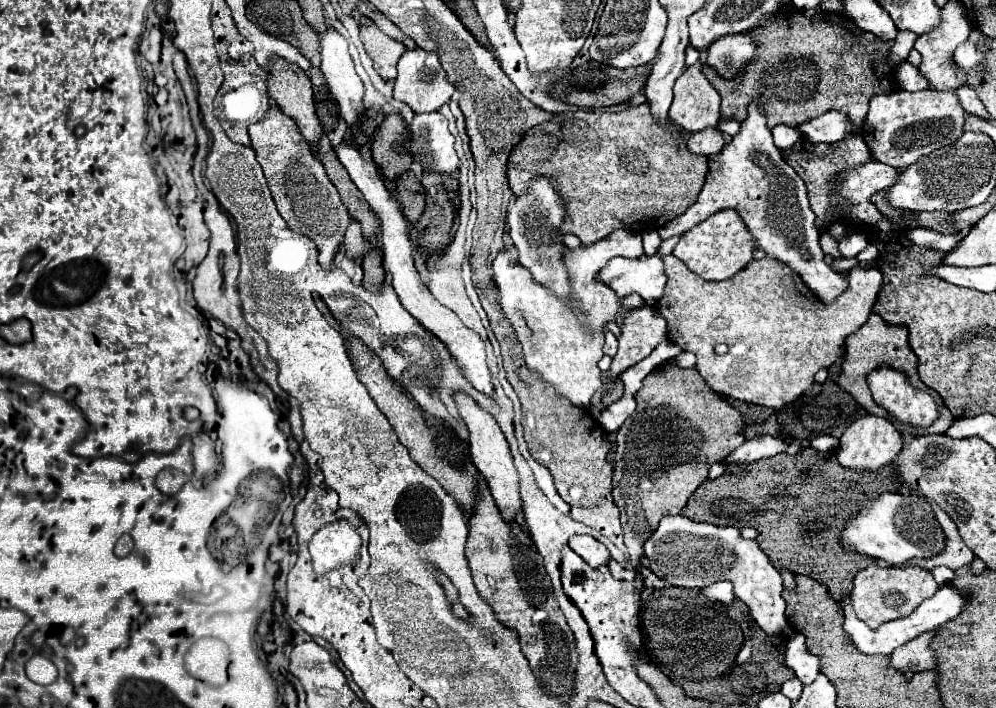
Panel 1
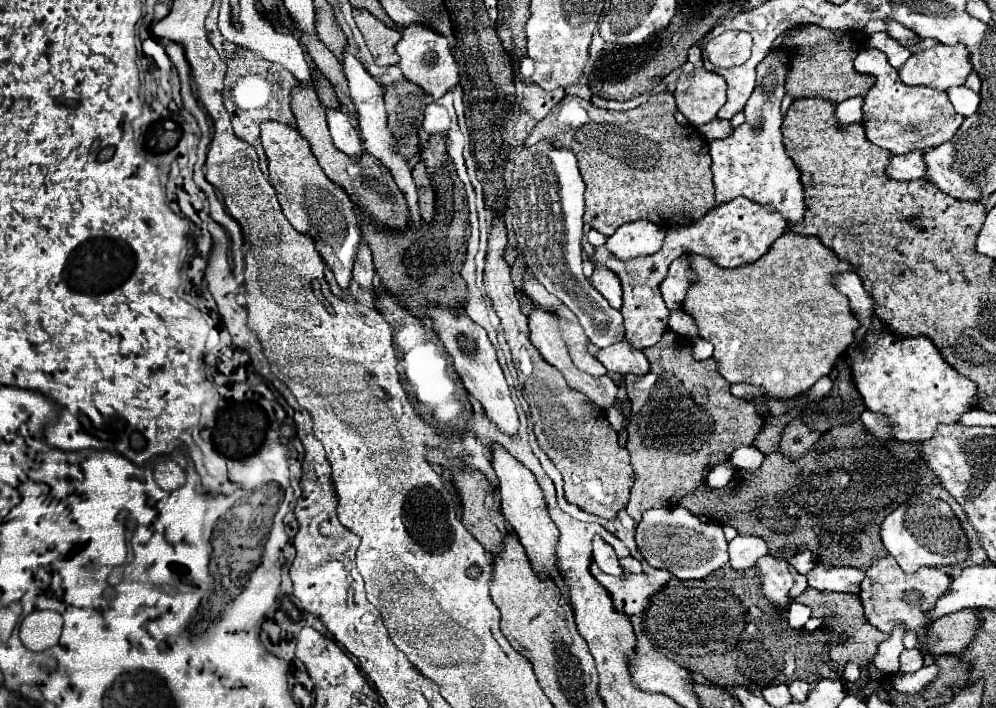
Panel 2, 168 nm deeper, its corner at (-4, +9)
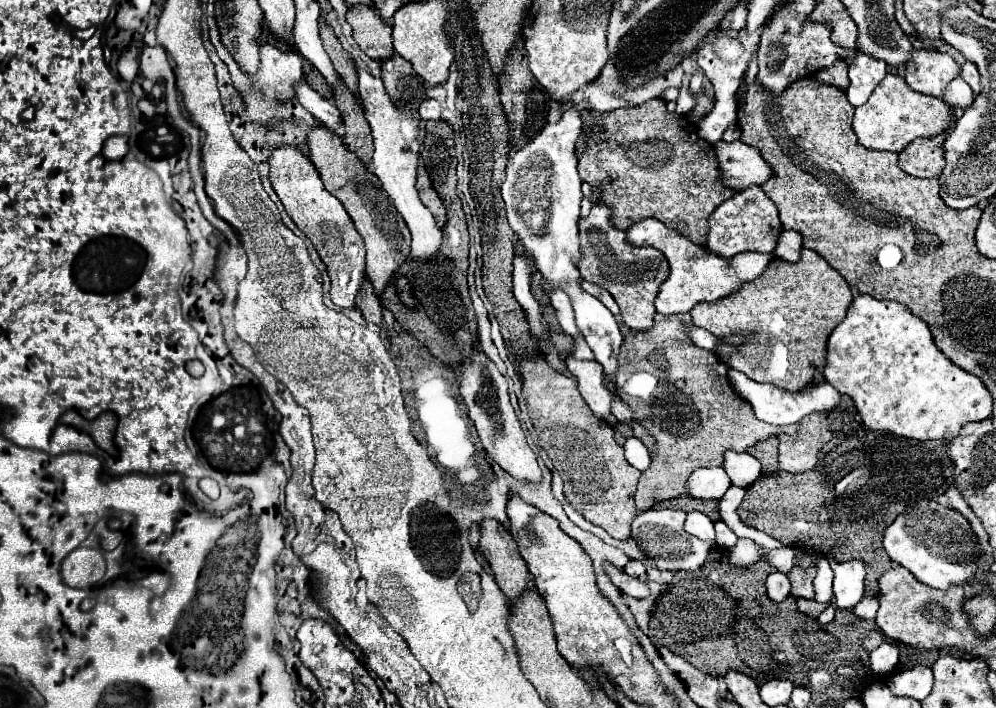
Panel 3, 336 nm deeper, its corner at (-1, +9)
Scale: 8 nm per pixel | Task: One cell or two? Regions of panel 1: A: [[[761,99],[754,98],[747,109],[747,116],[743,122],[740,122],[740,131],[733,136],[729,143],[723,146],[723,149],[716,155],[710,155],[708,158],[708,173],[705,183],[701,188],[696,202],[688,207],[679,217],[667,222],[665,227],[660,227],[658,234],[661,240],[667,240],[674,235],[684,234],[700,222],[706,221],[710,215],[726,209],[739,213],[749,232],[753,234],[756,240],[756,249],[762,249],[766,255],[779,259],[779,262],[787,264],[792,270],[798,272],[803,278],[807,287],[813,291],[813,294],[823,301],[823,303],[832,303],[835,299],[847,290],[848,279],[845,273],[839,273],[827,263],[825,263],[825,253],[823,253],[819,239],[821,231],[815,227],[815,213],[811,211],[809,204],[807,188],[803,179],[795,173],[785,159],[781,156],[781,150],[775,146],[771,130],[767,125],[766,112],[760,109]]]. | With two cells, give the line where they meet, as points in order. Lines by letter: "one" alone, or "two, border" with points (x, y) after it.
A: one

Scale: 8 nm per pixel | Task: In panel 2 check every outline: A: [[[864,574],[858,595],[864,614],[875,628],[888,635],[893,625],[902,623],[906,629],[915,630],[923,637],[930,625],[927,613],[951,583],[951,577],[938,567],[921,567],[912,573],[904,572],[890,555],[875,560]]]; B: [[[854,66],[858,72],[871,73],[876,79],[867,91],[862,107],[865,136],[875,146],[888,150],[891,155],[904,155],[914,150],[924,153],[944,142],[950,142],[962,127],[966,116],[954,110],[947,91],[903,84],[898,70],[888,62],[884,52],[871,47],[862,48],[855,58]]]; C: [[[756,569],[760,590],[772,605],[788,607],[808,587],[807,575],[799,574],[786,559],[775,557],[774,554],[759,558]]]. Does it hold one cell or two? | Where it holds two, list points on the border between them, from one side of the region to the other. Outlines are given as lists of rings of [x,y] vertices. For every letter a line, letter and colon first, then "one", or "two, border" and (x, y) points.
A: one
B: one
C: two, border (791, 568), (789, 571), (793, 583), (788, 591), (788, 595), (792, 599)

